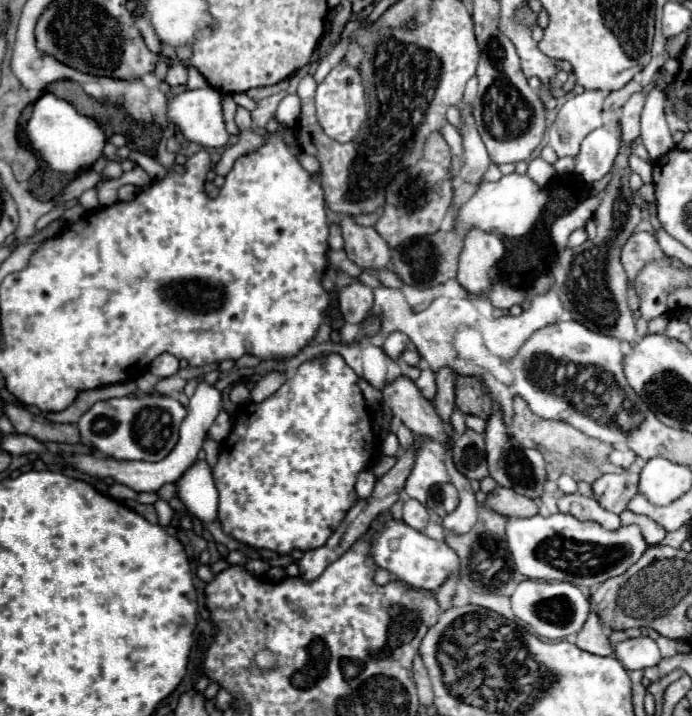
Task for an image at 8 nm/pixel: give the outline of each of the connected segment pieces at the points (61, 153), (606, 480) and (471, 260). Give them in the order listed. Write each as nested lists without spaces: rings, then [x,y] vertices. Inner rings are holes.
[[[48,92],[36,100],[32,118],[28,120],[24,132],[32,148],[38,150],[54,170],[64,174],[74,174],[80,168],[92,166],[102,156],[102,148],[106,142],[104,132],[98,128],[98,124],[92,118],[80,116],[72,104]]]
[[[626,470],[620,474],[604,474],[592,484],[592,494],[596,502],[614,514],[620,514],[626,510],[628,502],[638,492],[638,472]]]
[[[484,230],[466,232],[466,242],[458,268],[458,282],[470,294],[486,294],[492,290],[492,280],[488,276],[491,268],[503,258],[505,246],[503,241]]]

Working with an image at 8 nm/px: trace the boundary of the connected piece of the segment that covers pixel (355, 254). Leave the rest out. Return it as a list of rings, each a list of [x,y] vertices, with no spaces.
[[[344,216],[340,228],[344,236],[344,252],[354,264],[358,264],[364,270],[388,268],[390,248],[374,228],[356,224],[352,216]]]

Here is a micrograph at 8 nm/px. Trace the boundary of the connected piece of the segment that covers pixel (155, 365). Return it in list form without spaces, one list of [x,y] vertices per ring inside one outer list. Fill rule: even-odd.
[[[160,354],[158,358],[154,358],[154,362],[150,364],[150,372],[158,378],[168,378],[174,376],[178,372],[178,358],[174,358],[172,354]]]

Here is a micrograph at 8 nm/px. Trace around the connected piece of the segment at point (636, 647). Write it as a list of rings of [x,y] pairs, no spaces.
[[[638,636],[638,638],[628,638],[616,644],[614,648],[616,660],[626,668],[626,670],[644,670],[650,666],[656,666],[662,656],[658,652],[658,646],[652,638],[648,636]]]

